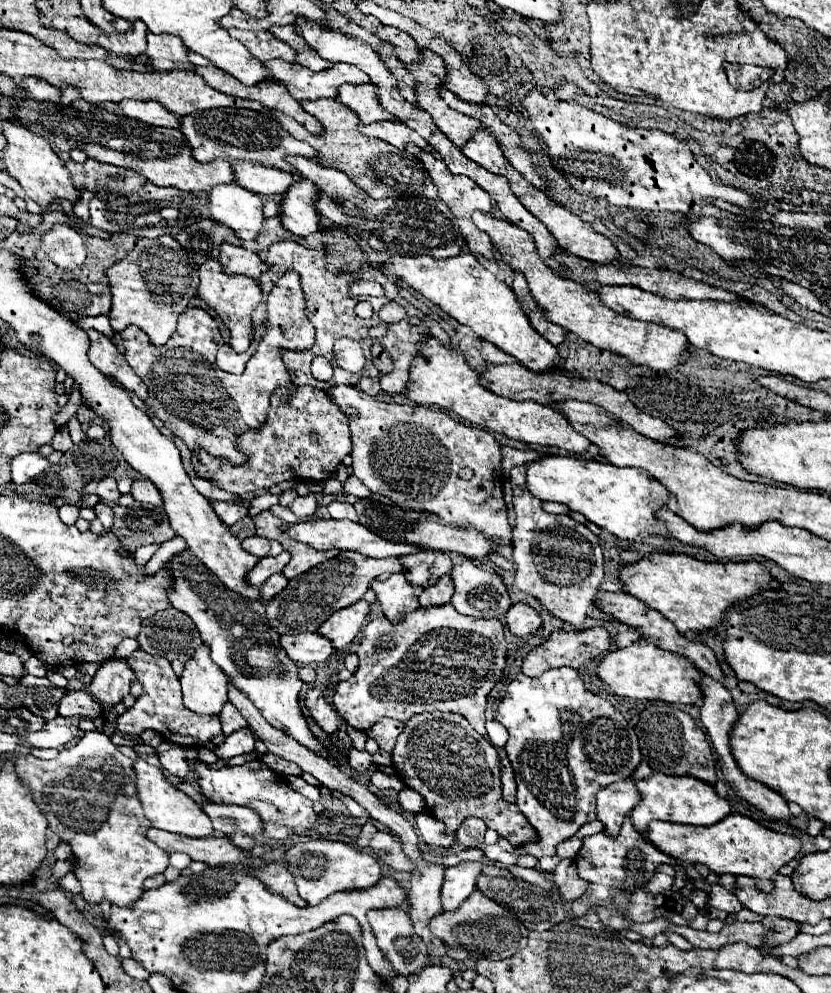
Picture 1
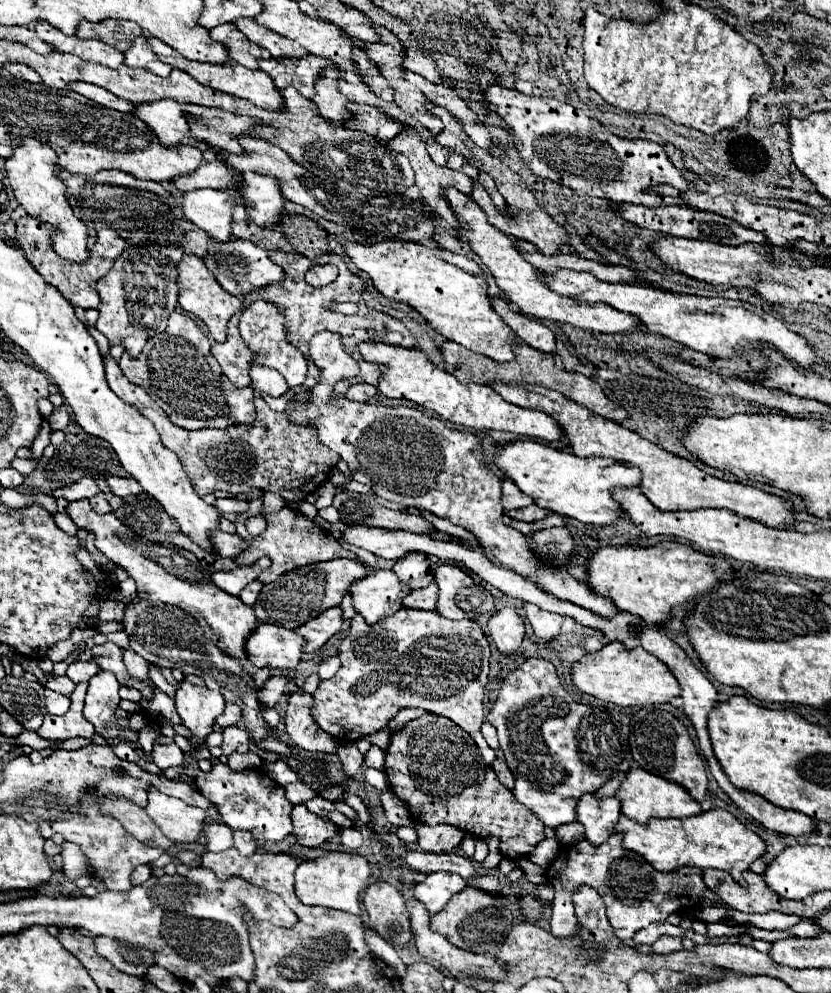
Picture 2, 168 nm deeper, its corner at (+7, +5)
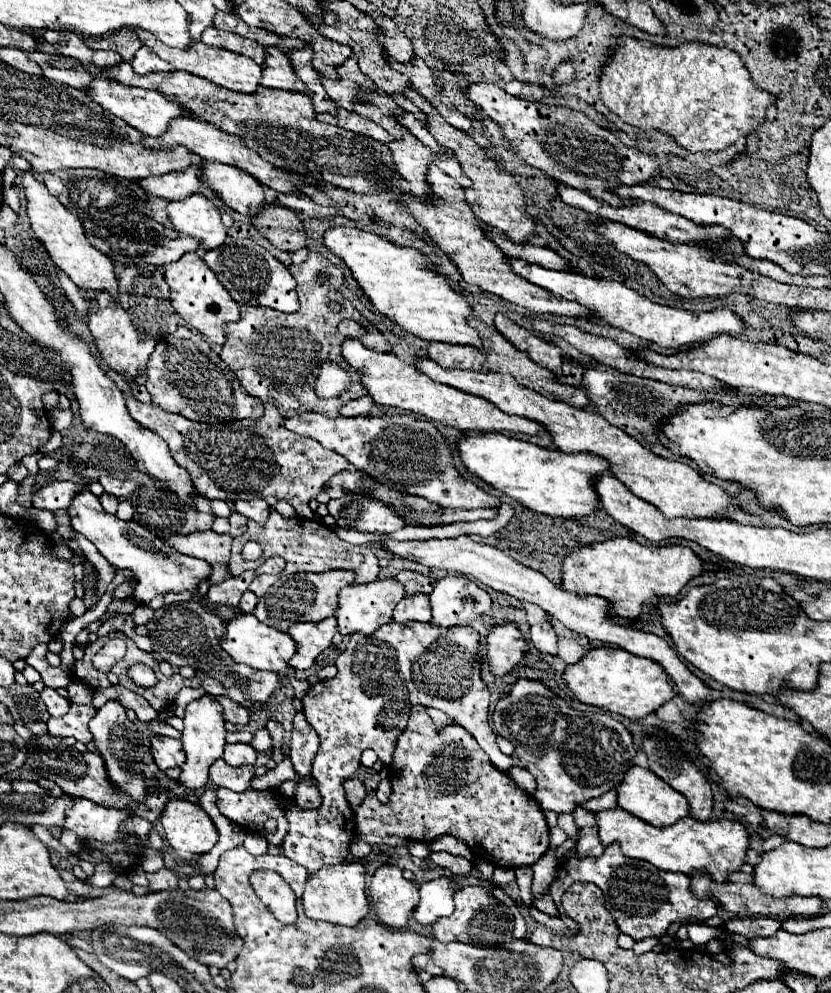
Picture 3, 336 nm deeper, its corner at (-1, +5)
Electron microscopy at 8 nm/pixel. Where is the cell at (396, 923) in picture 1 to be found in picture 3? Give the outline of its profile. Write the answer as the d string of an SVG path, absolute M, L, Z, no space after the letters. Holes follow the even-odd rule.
M381 864L371 880L371 900L377 918L389 928L405 928L419 902L415 882L405 880L395 864Z

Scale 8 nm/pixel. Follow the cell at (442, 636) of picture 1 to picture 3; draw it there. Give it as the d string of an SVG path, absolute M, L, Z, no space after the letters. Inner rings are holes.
M389 622L381 626L375 634L353 634L343 654L335 660L337 676L331 680L323 680L313 684L305 698L303 698L303 714L309 724L319 734L321 746L313 760L313 778L319 784L319 792L323 796L323 804L317 809L301 810L291 803L285 813L289 822L289 829L283 838L283 852L289 860L303 866L309 874L321 870L327 864L343 864L349 846L355 840L355 824L353 824L353 808L349 806L343 790L343 782L351 778L359 768L359 756L365 748L377 752L383 768L387 770L391 764L391 756L395 750L395 740L405 730L409 710L415 704L429 706L443 710L449 714L459 726L463 726L487 752L493 766L507 772L513 766L513 758L505 756L497 746L497 736L489 728L489 690L481 680L481 656L479 656L479 634L471 626L457 626L457 628L439 628L433 624L421 622L407 622L397 624Z

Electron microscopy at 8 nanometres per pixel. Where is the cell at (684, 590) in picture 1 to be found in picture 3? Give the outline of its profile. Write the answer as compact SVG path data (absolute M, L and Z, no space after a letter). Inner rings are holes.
M613 538L601 544L573 548L563 558L561 588L581 596L601 596L609 602L609 614L635 620L641 614L641 604L655 596L677 596L681 588L703 572L701 558L687 546L645 546L631 538Z

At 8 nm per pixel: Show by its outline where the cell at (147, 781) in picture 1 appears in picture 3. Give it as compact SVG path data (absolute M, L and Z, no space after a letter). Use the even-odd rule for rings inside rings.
M187 800L167 802L161 814L161 826L169 846L177 852L179 858L195 858L207 854L219 834L207 812Z

